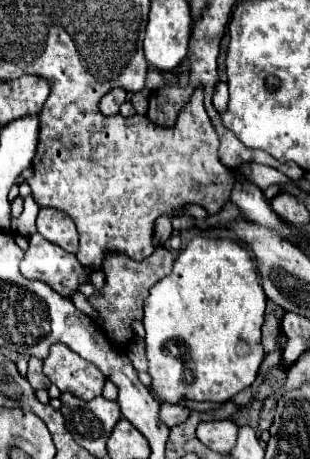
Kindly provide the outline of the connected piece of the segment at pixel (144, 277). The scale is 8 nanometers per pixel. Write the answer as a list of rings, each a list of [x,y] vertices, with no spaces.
[[[158,245],[154,249],[154,253],[142,261],[134,261],[128,255],[122,255],[120,251],[106,253],[104,265],[102,265],[102,271],[106,273],[106,285],[102,287],[100,297],[90,297],[88,301],[100,311],[102,327],[104,327],[106,335],[112,339],[112,343],[128,343],[134,337],[130,323],[134,319],[142,319],[144,299],[148,297],[154,283],[158,283],[162,277],[170,275],[172,263],[174,263],[174,255],[162,245]]]

